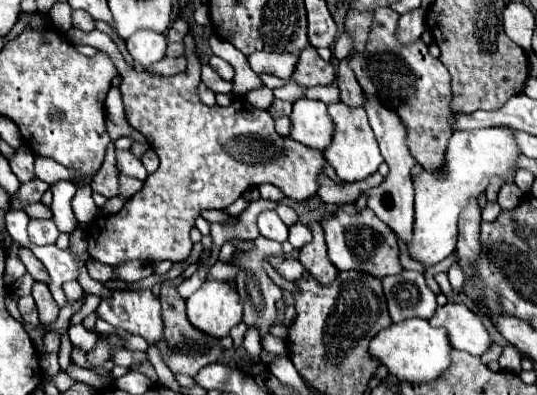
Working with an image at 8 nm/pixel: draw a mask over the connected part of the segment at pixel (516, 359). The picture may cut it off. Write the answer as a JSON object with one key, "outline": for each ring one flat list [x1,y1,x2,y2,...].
{"outline":[[505,346,503,348,503,354,499,358,499,364,507,372,513,372,513,374,519,374,521,372,521,356,519,356,519,352,513,346]]}

